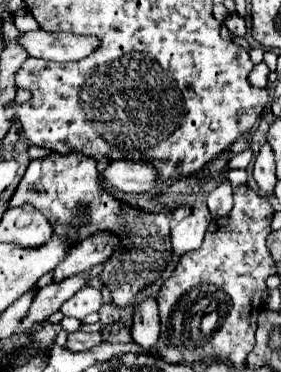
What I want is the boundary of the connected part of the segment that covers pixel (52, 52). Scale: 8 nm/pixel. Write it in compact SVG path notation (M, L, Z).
M33 30L23 32L17 38L17 44L35 58L55 60L55 62L75 62L91 54L99 42L91 36L75 36L65 32L45 32L45 30Z

